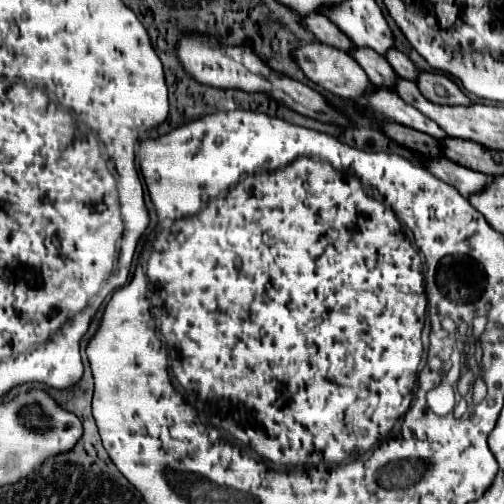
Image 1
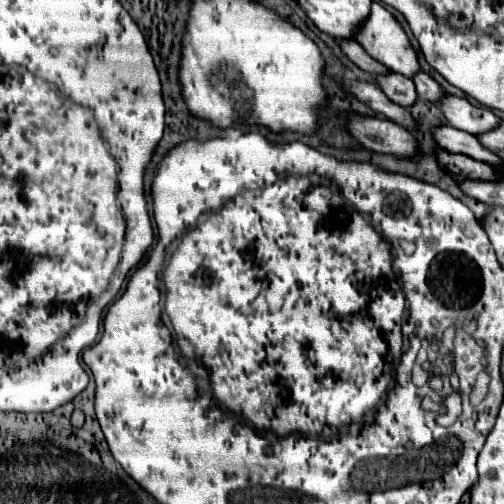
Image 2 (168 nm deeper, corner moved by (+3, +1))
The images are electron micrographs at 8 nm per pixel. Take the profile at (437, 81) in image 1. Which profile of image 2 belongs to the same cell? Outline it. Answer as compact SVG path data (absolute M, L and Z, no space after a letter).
M449 96L441 100L439 108L443 110L445 118L449 120L449 124L457 130L469 132L469 134L487 134L487 130L495 130L495 126L499 126L501 118L495 116L489 108L479 108L473 106L469 100L459 98L459 96Z

